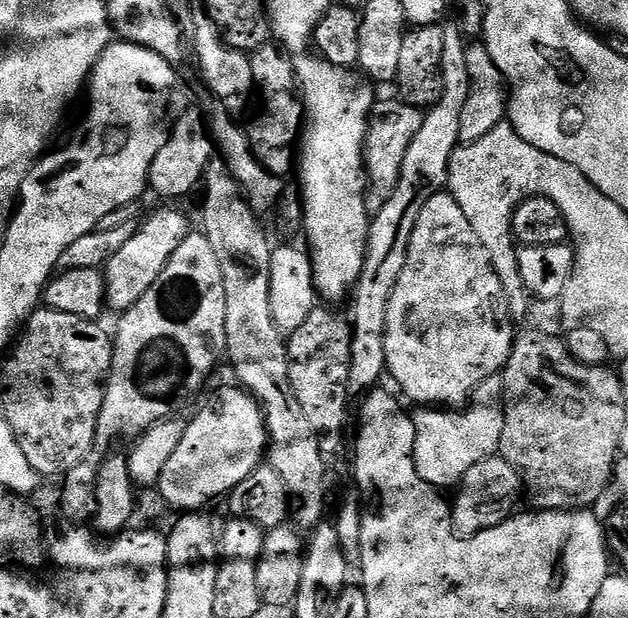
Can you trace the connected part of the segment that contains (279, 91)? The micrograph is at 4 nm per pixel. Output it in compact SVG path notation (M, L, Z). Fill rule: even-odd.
M269 45L251 52L252 79L260 86L260 99L264 102L264 112L252 123L252 131L247 132L252 143L252 151L258 161L270 173L281 177L293 174L298 159L298 140L306 123L306 107L298 94L296 69L293 60L279 46Z

